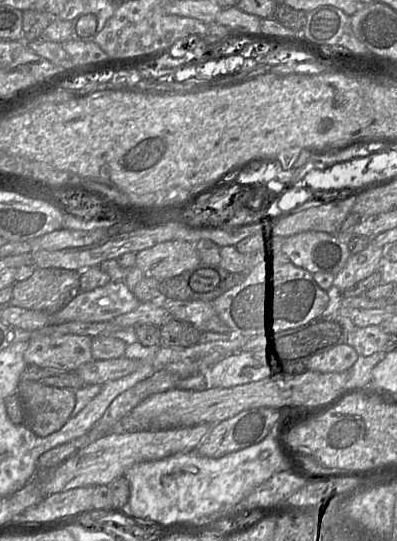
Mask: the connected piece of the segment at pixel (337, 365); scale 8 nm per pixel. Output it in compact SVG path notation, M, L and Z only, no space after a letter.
M343 343L312 354L306 360L306 370L321 373L348 371L358 357L359 355L353 347Z

